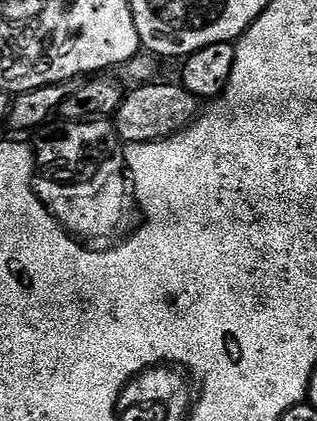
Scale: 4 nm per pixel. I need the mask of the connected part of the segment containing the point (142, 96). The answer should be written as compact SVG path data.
M177 82L145 83L125 92L120 109L112 116L117 138L123 144L151 143L177 135L189 127L200 111L199 100L192 93L185 91Z

